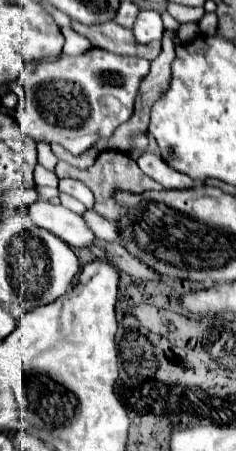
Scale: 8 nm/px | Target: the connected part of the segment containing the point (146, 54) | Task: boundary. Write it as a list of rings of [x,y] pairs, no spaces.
[[[72,21],[74,31],[86,35],[94,47],[106,49],[116,55],[134,55],[134,57],[144,57],[148,61],[154,61],[160,53],[160,41],[152,43],[138,43],[132,35],[132,31],[120,27],[118,23],[102,23],[96,27],[84,27],[76,21]]]

